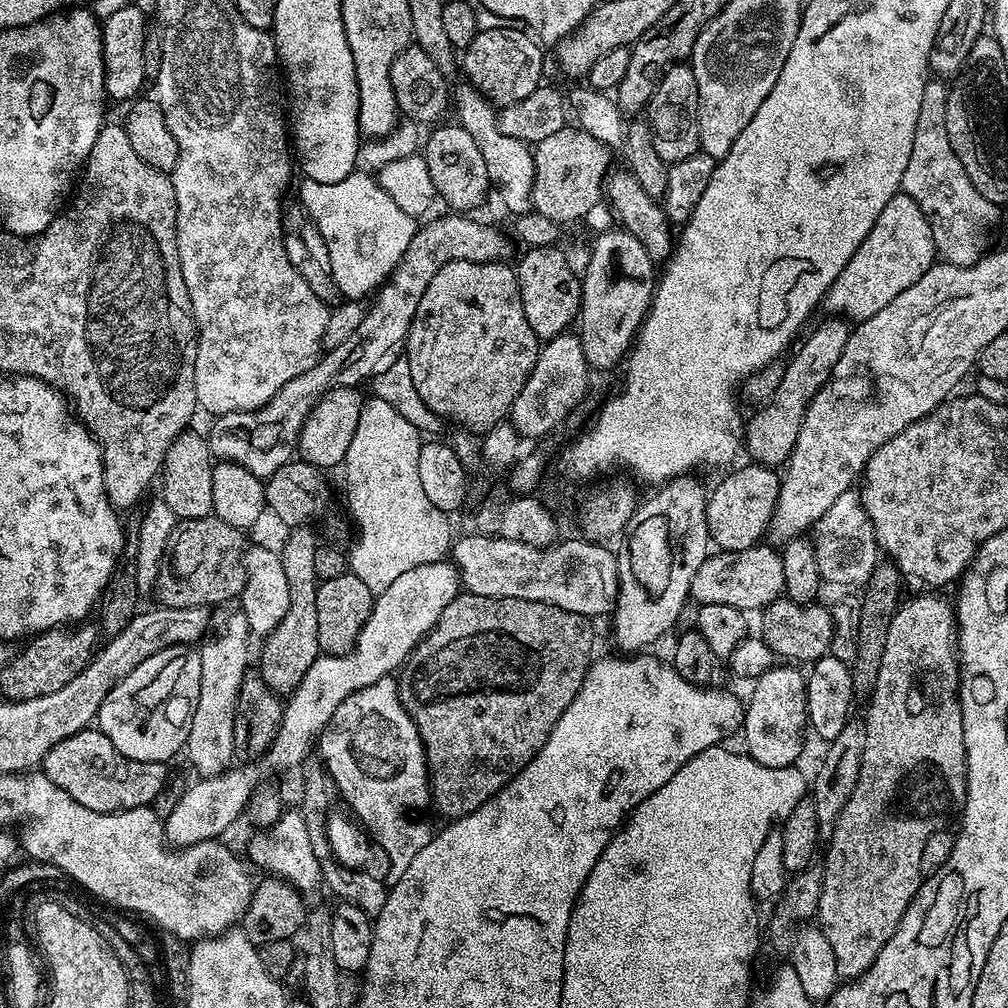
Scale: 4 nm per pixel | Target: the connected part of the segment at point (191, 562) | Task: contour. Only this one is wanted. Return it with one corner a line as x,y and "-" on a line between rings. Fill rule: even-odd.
216,515
182,520
177,523
168,540
160,573
156,579
154,596
166,608
206,608
212,604
224,606
227,600
235,601
246,586
244,553
246,543
241,529
222,522

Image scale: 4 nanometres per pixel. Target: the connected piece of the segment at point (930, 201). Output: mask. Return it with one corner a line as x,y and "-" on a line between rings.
929,79
922,94
922,107
918,109
918,126
914,126
914,146
910,146
910,162
906,162
906,174
902,174
900,187
903,195
908,196
922,210
922,214
932,225
932,237
936,251
947,263
959,268
969,268
981,260
980,228
988,228
1000,220
1001,205
990,202
970,182
962,162
950,146
950,134
946,134
946,106
950,88
943,79

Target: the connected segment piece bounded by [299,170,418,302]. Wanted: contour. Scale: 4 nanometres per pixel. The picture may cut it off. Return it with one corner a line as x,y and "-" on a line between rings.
354,170
346,178
342,178
342,182
334,182
333,184
323,184
322,182
314,182
310,179
303,181
304,185
300,188
299,203
306,209
308,219
316,225
319,234
325,239
326,247
330,252
330,264
333,266
333,280
337,283
338,290
341,297
347,298
352,302
360,302
365,298
363,296
371,297
373,293
380,288
385,280
391,276
392,271
398,266
398,262
406,254
406,250
410,246
410,242
415,238
418,231
417,217
406,214
406,210
402,210
402,206
398,206
390,198
390,194
386,194
386,190
382,190
379,179
375,175
367,176
366,173
360,172
361,170

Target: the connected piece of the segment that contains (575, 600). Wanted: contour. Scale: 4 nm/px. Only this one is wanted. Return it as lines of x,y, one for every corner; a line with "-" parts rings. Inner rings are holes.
473,534
474,536
464,536
455,541
451,545
450,560
457,572
460,574
461,585
467,591
473,592
475,596
489,596
490,598
526,598
534,602
546,602
550,606
562,606
562,610
570,610
574,614
582,614
589,618
604,613
611,613
616,606
616,595
620,592
620,575
618,574
618,566
616,565
617,553
611,552
611,547
602,544
593,544
583,538
577,540
568,540
565,544
557,543
555,546
546,548
535,548
526,545
521,541
503,540
501,538
493,538
481,534

